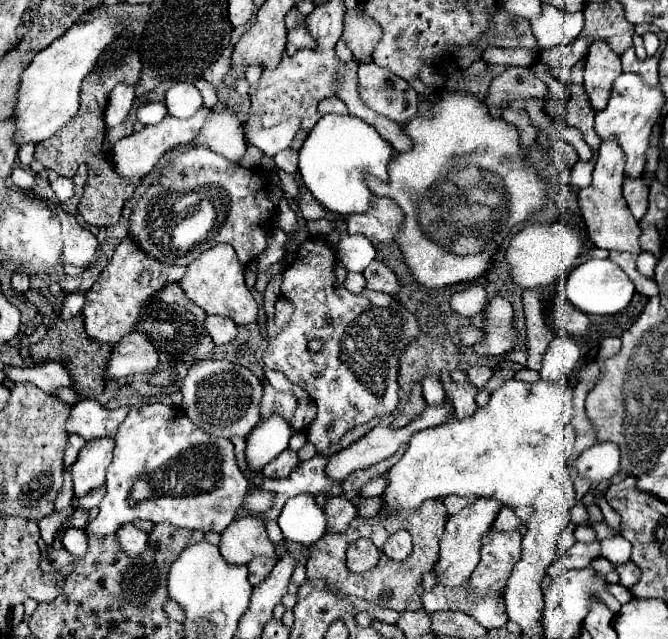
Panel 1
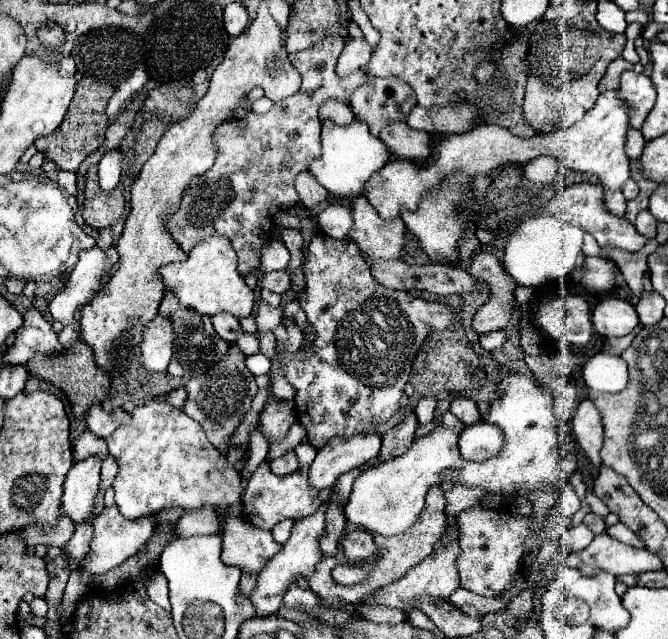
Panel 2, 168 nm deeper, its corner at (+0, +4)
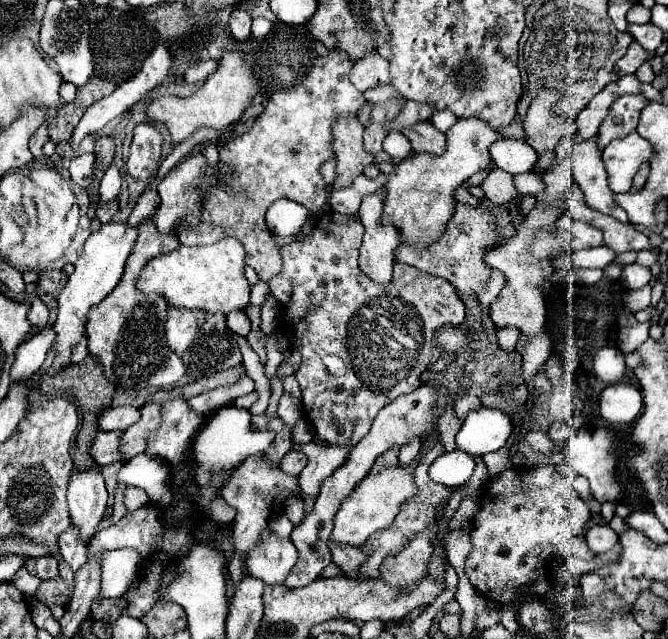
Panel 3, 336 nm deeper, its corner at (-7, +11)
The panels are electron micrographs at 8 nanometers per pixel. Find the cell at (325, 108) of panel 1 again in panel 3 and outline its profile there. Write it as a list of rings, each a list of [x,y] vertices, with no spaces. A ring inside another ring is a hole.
[[[355,116],[347,120],[339,118],[333,124],[333,150],[337,156],[337,176],[333,188],[337,190],[351,186],[353,178],[373,162],[373,156],[363,150],[363,130],[363,124]]]

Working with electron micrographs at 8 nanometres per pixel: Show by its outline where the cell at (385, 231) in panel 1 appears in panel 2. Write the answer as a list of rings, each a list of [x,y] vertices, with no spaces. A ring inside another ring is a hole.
[[[364,195],[352,203],[352,217],[354,227],[350,231],[350,237],[368,259],[376,261],[400,257],[406,233],[404,221],[400,217],[392,221],[382,219],[376,207]]]

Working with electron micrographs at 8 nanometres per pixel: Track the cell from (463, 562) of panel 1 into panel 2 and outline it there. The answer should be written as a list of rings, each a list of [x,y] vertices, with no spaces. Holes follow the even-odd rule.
[[[442,537],[432,555],[428,559],[424,559],[424,563],[412,567],[412,571],[408,571],[408,575],[404,575],[402,579],[398,579],[396,583],[380,589],[376,593],[376,599],[374,599],[374,605],[386,605],[386,607],[398,607],[398,609],[404,609],[406,601],[412,601],[412,599],[418,599],[422,595],[432,595],[432,597],[442,597],[442,599],[448,599],[456,589],[460,589],[460,575],[458,575],[458,565],[456,565],[456,559],[460,555],[460,545],[458,545],[458,539],[448,539],[448,537]]]

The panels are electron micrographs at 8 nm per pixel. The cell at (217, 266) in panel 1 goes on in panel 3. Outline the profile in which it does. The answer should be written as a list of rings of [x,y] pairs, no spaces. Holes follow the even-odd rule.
[[[223,238],[211,246],[179,246],[177,250],[151,258],[137,276],[137,288],[159,294],[169,306],[181,310],[233,312],[249,304],[249,282],[243,276],[245,250],[237,238]]]

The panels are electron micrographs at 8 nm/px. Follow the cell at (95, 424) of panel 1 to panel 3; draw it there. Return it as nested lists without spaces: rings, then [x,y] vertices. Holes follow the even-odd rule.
[[[133,406],[107,408],[99,416],[99,428],[101,430],[127,430],[137,420],[139,420],[139,410]]]

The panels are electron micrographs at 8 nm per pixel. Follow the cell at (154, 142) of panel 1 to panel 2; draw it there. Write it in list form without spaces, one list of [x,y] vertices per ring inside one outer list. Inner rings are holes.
[[[110,149],[98,163],[98,177],[100,177],[100,189],[110,193],[118,183],[122,175],[122,161],[124,153],[120,149]]]

